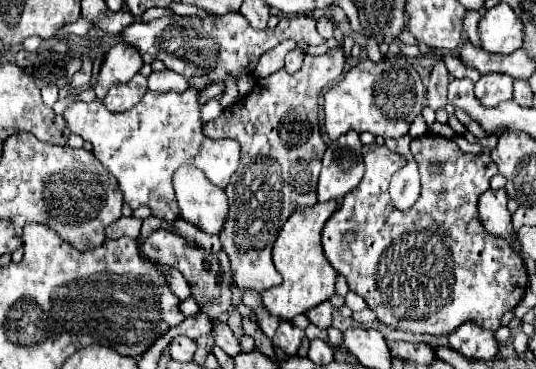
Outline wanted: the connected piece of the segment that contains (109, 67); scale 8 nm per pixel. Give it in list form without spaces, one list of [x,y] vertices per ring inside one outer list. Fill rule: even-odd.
[[[117,42],[105,54],[105,62],[101,66],[101,74],[95,90],[109,90],[109,86],[117,80],[131,80],[141,66],[143,66],[141,54],[137,54],[133,46],[125,46],[123,42]]]

